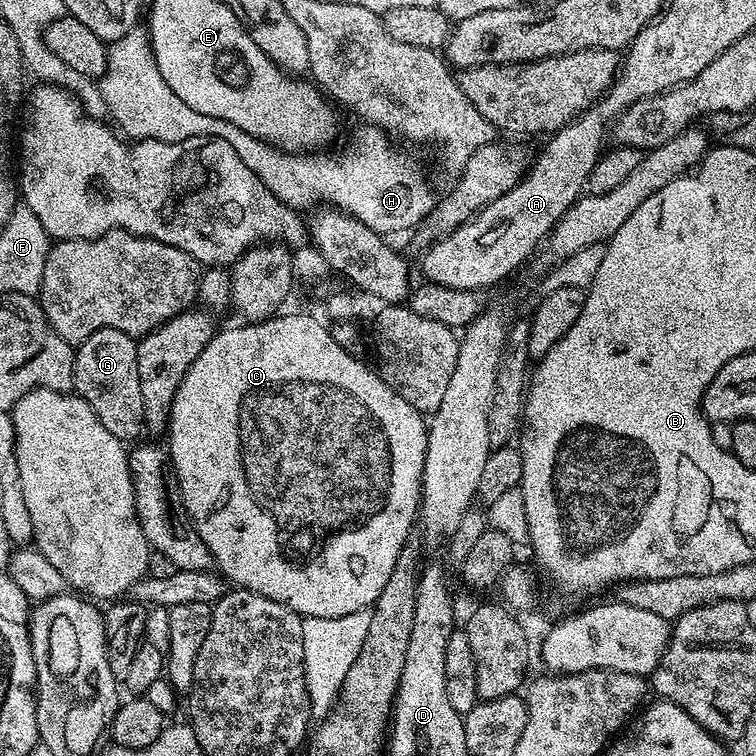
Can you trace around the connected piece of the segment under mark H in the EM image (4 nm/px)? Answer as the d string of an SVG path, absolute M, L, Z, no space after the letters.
M143 27L132 28L130 34L111 41L107 49L108 68L99 77L98 87L108 103L111 123L129 141L182 142L195 136L222 138L234 146L238 158L242 158L242 162L254 170L256 177L289 208L311 209L317 202L323 202L381 234L408 230L418 223L421 225L435 207L436 196L430 192L423 172L402 153L391 152L389 141L372 124L359 125L352 145L341 156L288 151L264 140L256 140L246 134L246 130L222 122L222 118L210 118L210 114L190 110L190 106L186 106L186 102L166 86L166 78L162 78L162 70L158 70L158 62L154 62L152 45Z

